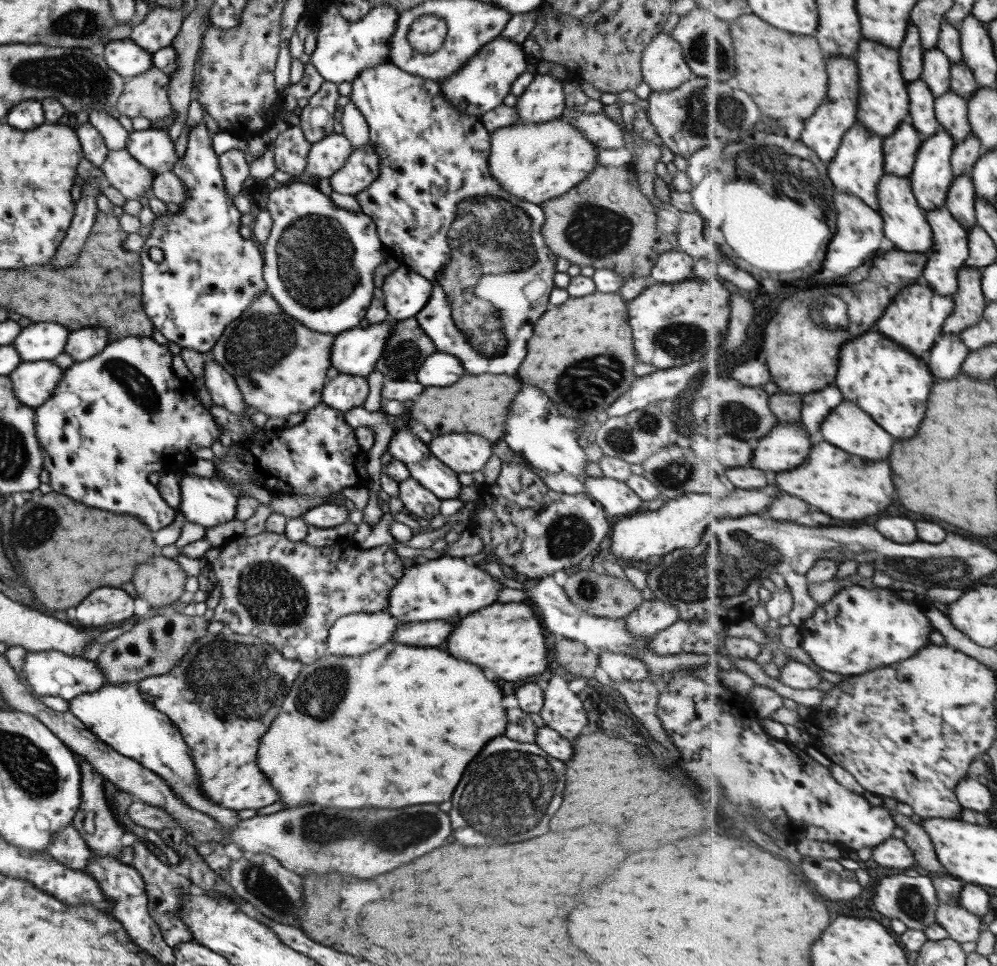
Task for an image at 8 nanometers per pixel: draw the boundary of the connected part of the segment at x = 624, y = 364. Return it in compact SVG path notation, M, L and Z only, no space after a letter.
M587 294L581 298L569 298L565 304L553 306L537 322L535 332L527 340L527 354L519 366L517 376L531 386L543 390L552 408L565 418L587 418L606 410L609 404L623 394L631 380L631 368L635 364L635 354L631 346L631 330L627 326L625 302L617 294Z

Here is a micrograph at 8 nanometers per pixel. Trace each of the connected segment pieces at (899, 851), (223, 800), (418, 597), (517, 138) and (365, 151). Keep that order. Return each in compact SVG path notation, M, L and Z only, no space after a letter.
M891 837L873 851L874 862L887 868L917 868L917 858L904 839Z
M223 627L219 633L205 632L191 643L181 659L166 673L149 676L137 686L150 706L178 728L186 746L189 746L189 756L193 760L203 798L232 811L258 809L273 804L277 794L255 766L257 742L279 712L283 696L287 694L287 688L291 688L291 682L297 678L302 665L298 660L283 658L271 644L256 636L238 635Z
M443 554L437 559L405 567L395 585L389 589L387 612L399 622L443 620L455 616L455 612L457 616L465 616L497 601L495 598L502 587L497 579L468 560Z
M560 117L539 124L515 122L509 126L497 128L490 133L489 148L487 168L491 178L497 180L497 184L511 196L539 206L546 200L565 194L570 188L581 182L587 173L597 165L597 148L593 146L593 142L587 140L585 136L581 136L581 132L577 132L575 126L571 126L565 118Z
M365 144L352 150L345 164L328 176L328 181L333 192L355 196L356 193L366 189L377 175L379 175L379 158L373 152L371 144Z

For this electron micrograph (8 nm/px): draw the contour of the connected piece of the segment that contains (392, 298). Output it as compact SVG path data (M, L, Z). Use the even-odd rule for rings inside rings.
M393 263L393 271L383 280L381 290L387 313L386 322L414 317L427 303L431 284L402 264Z

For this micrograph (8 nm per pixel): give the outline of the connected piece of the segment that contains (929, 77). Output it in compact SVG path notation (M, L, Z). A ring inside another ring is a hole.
M939 48L924 52L924 71L921 80L929 84L935 98L951 90L952 62Z

